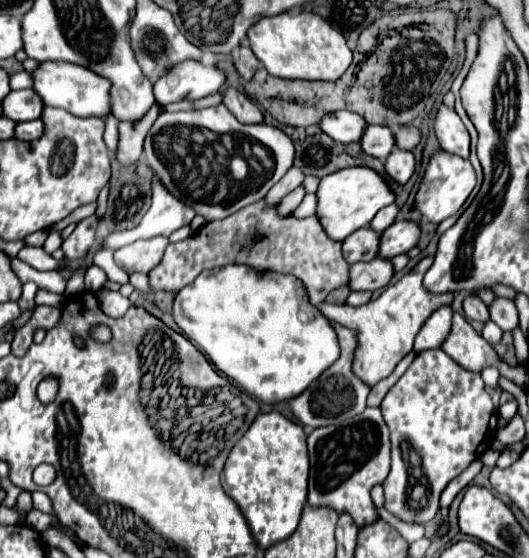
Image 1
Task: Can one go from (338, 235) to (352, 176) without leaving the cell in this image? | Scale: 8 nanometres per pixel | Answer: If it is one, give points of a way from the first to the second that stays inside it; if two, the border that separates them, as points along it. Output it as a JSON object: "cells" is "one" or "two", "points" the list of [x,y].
{"cells":"one","points":[[343,206]]}

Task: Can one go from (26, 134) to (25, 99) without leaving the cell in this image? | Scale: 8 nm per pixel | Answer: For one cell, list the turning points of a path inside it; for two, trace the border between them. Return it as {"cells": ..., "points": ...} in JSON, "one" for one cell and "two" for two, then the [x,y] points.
{"cells":"two","points":[[17,123],[41,119]]}

